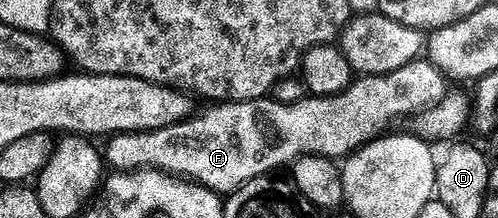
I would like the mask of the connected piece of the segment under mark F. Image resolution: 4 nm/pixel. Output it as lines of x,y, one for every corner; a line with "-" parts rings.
421,58
410,62
406,66
402,66
402,70
394,70
390,74
382,74
381,76
360,76
359,78
353,79
352,85
342,94
334,94
333,96
312,96
311,98
299,101
297,104
283,104
271,98
265,98
263,100
242,100
239,102
218,102
213,106
208,106
205,112
197,111
195,114
189,116
187,120
182,120
177,124
171,124
160,130
154,130
153,132
122,132
118,136
113,136
107,141
108,149
103,149
102,156
106,161
107,167
116,172
135,172
137,170
166,172
169,176
175,176
189,182
198,183
203,188
208,188
217,194
231,194
237,192
242,185
249,184
251,180
257,180
259,176
267,176
275,173
275,168
280,168
283,164
288,164
288,166
295,165
296,161
301,160
303,156
324,156
327,160
343,161
345,158
351,156
353,152
360,151
365,144
370,144
373,140
381,139
381,137
391,129
388,128
391,124
396,124
399,120
404,119
404,121
407,121
409,118
417,116
419,112
425,112
427,108
433,108
435,104
442,102
442,98
448,95
449,91
450,84
446,77
444,77
429,60

